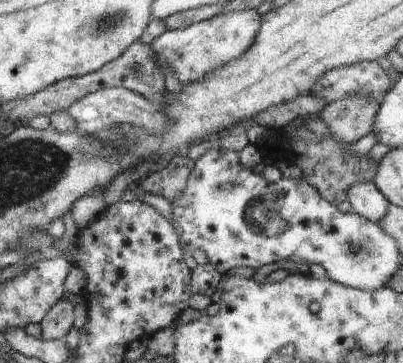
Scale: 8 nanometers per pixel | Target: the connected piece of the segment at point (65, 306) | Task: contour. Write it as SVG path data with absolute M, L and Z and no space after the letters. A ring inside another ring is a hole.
M63 297L50 311L41 323L41 337L44 340L65 338L73 329L75 307Z

